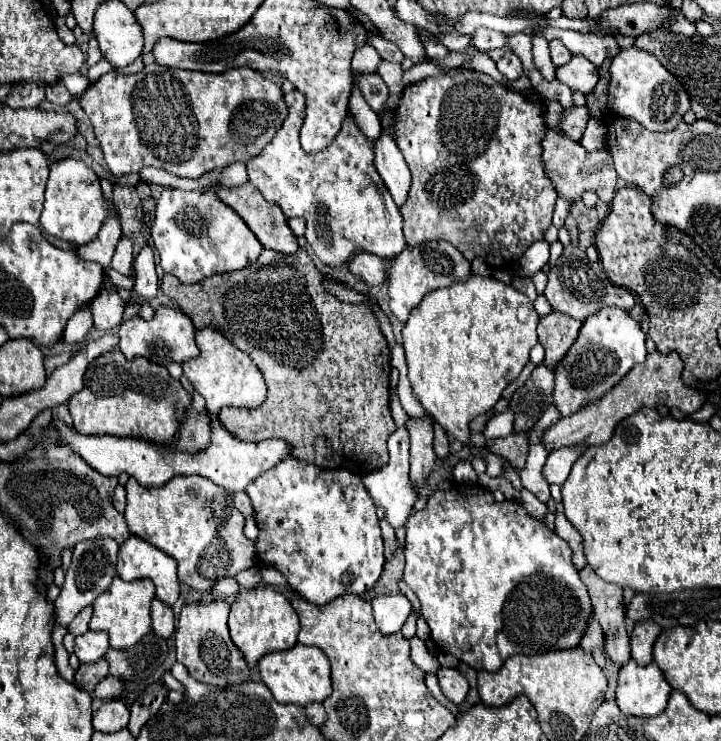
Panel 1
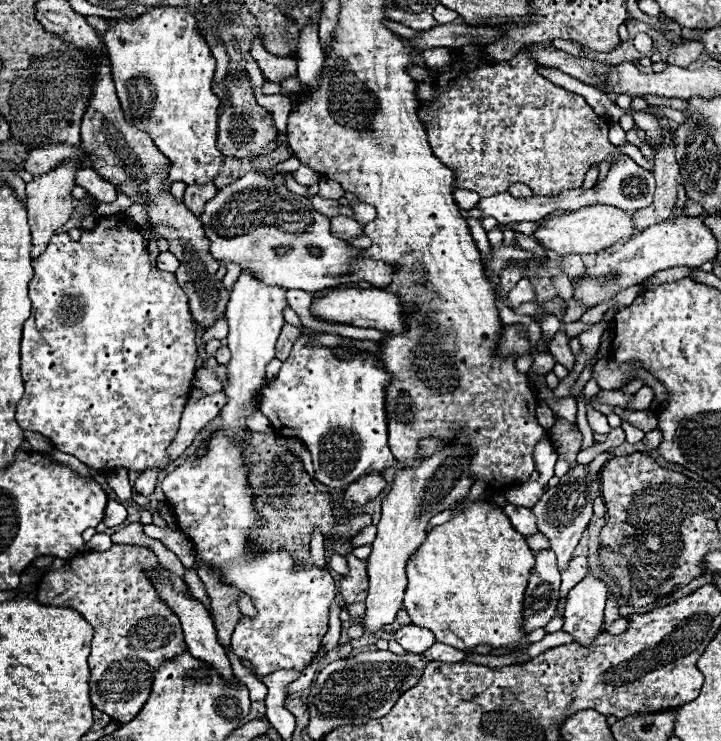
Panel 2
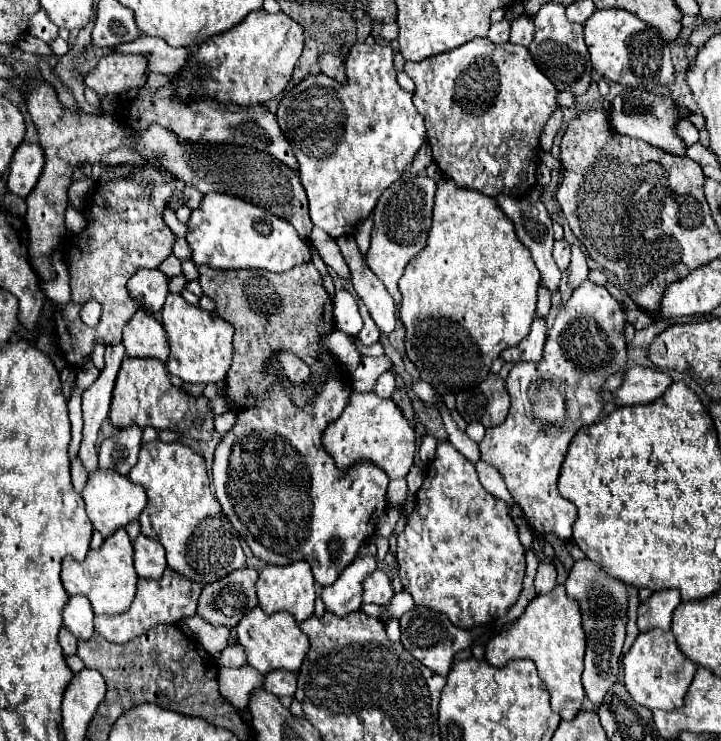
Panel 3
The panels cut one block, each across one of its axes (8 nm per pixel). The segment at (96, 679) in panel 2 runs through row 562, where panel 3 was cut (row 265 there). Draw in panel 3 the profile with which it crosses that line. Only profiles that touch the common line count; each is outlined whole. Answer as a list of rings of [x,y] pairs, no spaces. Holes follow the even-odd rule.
[[[154,164],[136,166],[124,180],[110,180],[96,184],[90,204],[84,208],[86,228],[78,234],[66,234],[62,240],[62,254],[70,274],[70,302],[60,304],[54,310],[58,344],[64,358],[72,366],[82,366],[92,354],[94,344],[100,340],[106,346],[114,346],[122,340],[122,328],[142,308],[138,300],[130,298],[126,290],[128,278],[140,268],[156,268],[170,254],[174,246],[174,232],[166,226],[162,212],[174,194],[174,176],[156,168]],[[88,298],[96,298],[102,304],[102,318],[96,328],[86,326],[80,320],[80,308]]]

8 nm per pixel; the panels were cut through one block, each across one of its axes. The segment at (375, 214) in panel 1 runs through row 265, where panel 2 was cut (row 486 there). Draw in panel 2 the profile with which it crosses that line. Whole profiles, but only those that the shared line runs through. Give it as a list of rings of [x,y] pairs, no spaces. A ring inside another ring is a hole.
[[[302,334],[292,354],[282,362],[278,376],[262,388],[260,412],[272,420],[276,414],[280,422],[280,434],[298,438],[312,454],[314,476],[320,484],[328,488],[344,488],[358,478],[374,472],[386,472],[396,466],[396,460],[388,448],[388,422],[384,410],[386,386],[390,384],[390,374],[370,354],[346,354],[332,348],[312,348],[308,346],[308,336]]]

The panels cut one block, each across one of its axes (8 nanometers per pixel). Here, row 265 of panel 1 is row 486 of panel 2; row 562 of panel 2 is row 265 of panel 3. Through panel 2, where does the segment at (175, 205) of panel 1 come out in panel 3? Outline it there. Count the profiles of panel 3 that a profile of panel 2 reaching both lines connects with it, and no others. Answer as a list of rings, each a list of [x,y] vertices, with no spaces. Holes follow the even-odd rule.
[[[210,192],[204,196],[202,204],[192,210],[188,220],[190,232],[186,240],[190,242],[196,266],[206,264],[210,268],[258,268],[268,272],[286,272],[296,264],[312,260],[314,246],[298,236],[298,232],[272,212],[258,208],[236,196]]]

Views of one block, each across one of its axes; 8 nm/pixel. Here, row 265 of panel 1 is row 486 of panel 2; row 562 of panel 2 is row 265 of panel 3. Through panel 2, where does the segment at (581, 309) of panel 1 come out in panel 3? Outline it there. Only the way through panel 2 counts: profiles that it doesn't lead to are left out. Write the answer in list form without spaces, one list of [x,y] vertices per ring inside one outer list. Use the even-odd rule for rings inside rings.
[[[564,238],[554,242],[554,260],[556,260],[558,268],[560,268],[562,272],[566,272],[568,264],[570,264],[570,244],[568,244]]]

